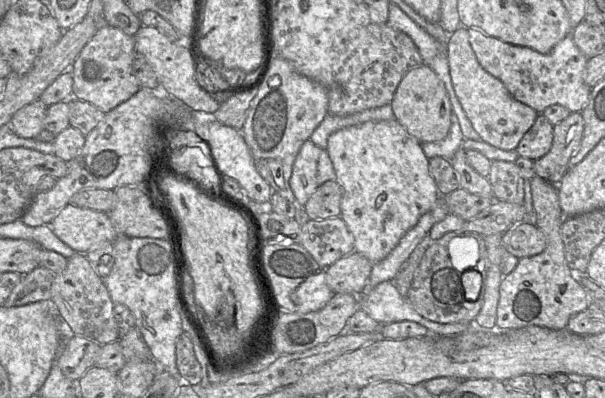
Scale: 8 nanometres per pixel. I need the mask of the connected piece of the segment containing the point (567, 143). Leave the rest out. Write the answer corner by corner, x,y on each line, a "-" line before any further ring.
571,112
567,118
553,126
553,142
547,154
534,160
534,173
552,184
557,184
569,169
569,161
581,145
584,131
584,121
581,113

